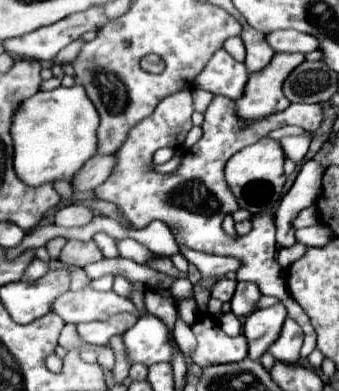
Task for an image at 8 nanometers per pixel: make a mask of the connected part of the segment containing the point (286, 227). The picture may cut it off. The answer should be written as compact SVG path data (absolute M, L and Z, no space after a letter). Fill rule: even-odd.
M306 160L296 182L288 190L286 196L282 196L280 206L276 210L276 242L280 246L292 246L296 244L294 236L294 218L298 212L310 204L314 204L322 192L322 166L314 160Z

